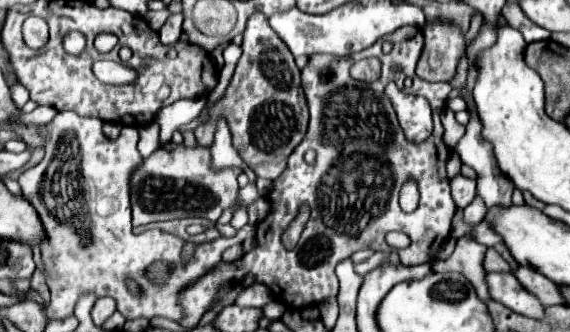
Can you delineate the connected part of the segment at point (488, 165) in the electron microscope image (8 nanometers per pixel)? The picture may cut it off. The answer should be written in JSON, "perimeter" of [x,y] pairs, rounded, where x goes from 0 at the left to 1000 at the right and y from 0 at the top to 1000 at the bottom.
{"perimeter":[[[821,322],[821,340],[825,340],[825,364],[818,377],[814,413],[800,437],[800,455],[804,455],[807,479],[811,479],[811,491],[825,497],[835,515],[835,527],[839,527],[839,539],[835,539],[835,551],[839,551],[839,593],[846,593],[849,617],[856,630],[860,623],[895,623],[898,617],[898,581],[902,581],[905,563],[891,539],[891,527],[881,521],[881,509],[877,509],[877,497],[874,497],[874,485],[867,473],[867,449],[863,449],[860,425],[853,425],[846,413],[846,364],[842,364],[842,352],[835,340],[835,322],[828,322],[828,328]]]}

